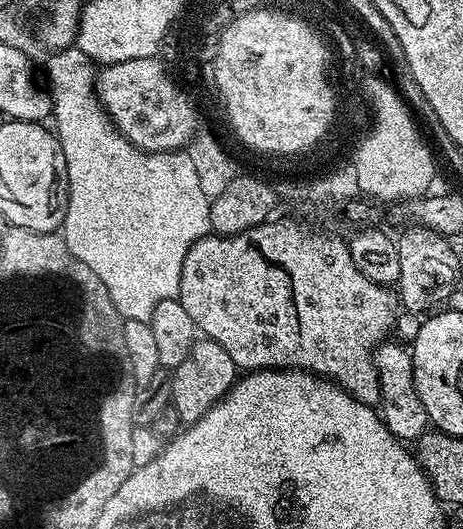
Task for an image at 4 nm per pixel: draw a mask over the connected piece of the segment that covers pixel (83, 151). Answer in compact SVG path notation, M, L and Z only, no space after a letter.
M72 44L67 48L50 53L48 57L50 58L47 62L47 76L49 78L47 89L53 104L51 115L53 121L55 120L53 128L63 148L63 156L67 164L67 180L69 181L69 199L67 200L67 212L65 213L65 224L63 227L65 243L71 252L71 256L75 256L83 264L87 264L87 268L91 268L91 272L95 272L95 276L99 276L99 280L107 288L109 298L112 300L113 306L117 309L117 313L121 315L122 319L148 322L153 314L153 310L160 302L168 298L177 298L183 260L187 256L191 244L195 244L199 239L205 237L207 233L206 227L209 226L211 200L203 194L202 185L199 184L198 173L195 172L195 167L189 159L188 153L170 152L167 154L151 154L149 151L141 150L135 144L131 144L131 140L127 140L126 137L117 131L117 127L110 120L106 111L102 109L97 99L97 68L85 52Z

